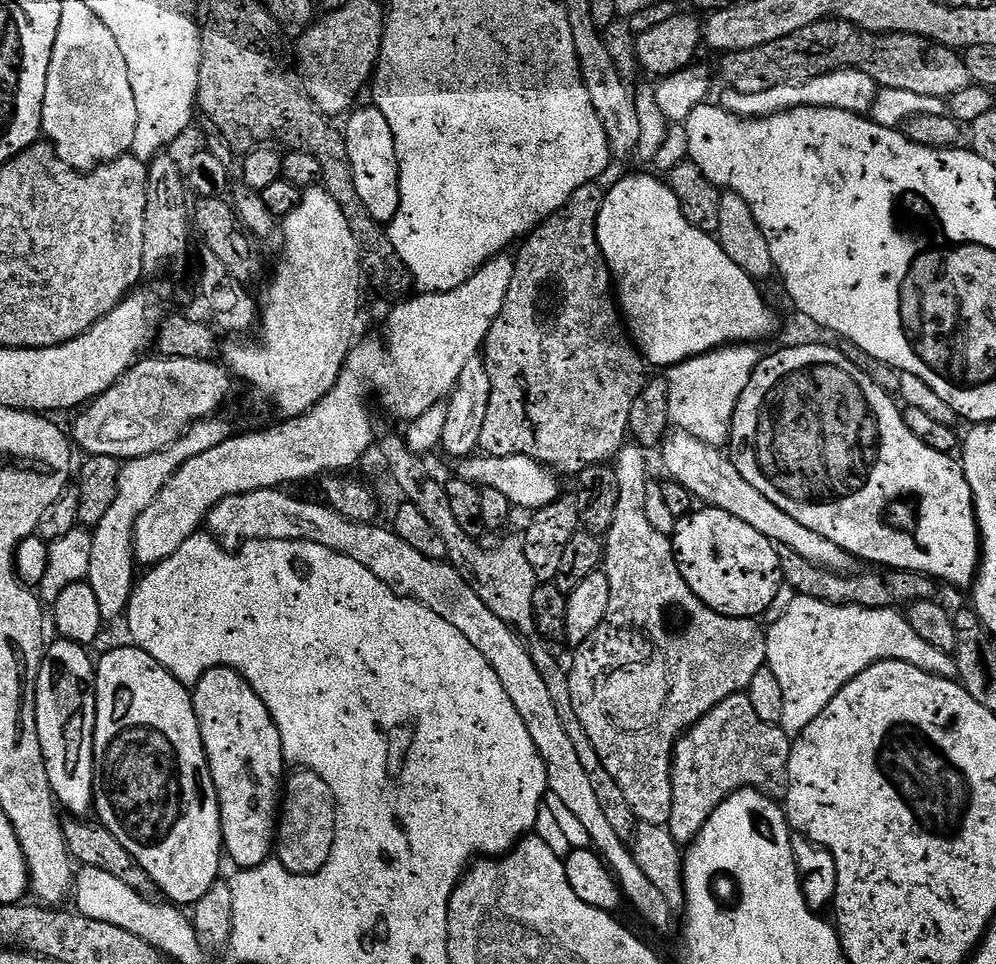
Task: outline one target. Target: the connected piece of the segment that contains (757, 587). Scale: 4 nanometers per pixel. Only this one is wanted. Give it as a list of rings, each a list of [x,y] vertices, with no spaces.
[[[707,506],[701,509],[701,512],[693,510],[688,515],[679,517],[676,522],[676,531],[670,537],[672,549],[676,552],[678,570],[682,578],[686,578],[686,586],[690,586],[692,593],[718,614],[743,620],[763,617],[770,602],[774,602],[782,583],[779,556],[781,553],[777,545],[762,534],[758,534],[754,526],[746,526],[746,522],[734,518],[734,514],[726,514],[726,510]]]

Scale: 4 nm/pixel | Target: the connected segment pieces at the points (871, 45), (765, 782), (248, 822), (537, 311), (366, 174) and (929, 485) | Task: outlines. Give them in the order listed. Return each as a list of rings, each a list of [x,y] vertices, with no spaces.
[[[825,18],[810,26],[802,26],[802,30],[786,34],[786,38],[775,40],[766,46],[727,53],[721,59],[724,60],[720,64],[721,78],[729,84],[732,92],[740,92],[743,96],[762,94],[766,90],[774,90],[774,86],[808,84],[814,78],[822,78],[832,72],[843,72],[846,68],[856,68],[865,72],[880,88],[910,90],[914,94],[941,98],[949,98],[974,84],[961,53],[947,44],[938,44],[926,36],[912,36],[909,32],[868,32],[865,28],[852,24],[847,18],[832,19]]]
[[[739,692],[714,706],[677,740],[672,752],[672,805],[666,827],[677,844],[691,844],[710,814],[738,790],[754,788],[765,796],[787,797],[792,745],[783,728],[758,718],[747,694]]]
[[[212,668],[191,689],[194,714],[208,755],[208,769],[220,803],[220,825],[224,839],[223,851],[237,865],[237,869],[257,868],[273,855],[276,843],[276,826],[282,807],[282,781],[285,779],[286,761],[282,738],[270,710],[254,694],[250,682],[229,668]]]
[[[589,182],[578,190],[574,190],[574,194],[564,206],[543,221],[523,241],[525,244],[520,250],[520,257],[518,255],[515,257],[516,269],[514,278],[510,282],[510,290],[506,294],[506,302],[502,306],[498,318],[490,326],[482,349],[484,365],[490,374],[490,410],[486,410],[486,423],[482,426],[480,448],[489,456],[525,456],[534,458],[539,464],[544,465],[545,468],[551,468],[557,474],[563,474],[563,472],[579,474],[585,468],[593,468],[596,464],[608,464],[626,443],[626,437],[629,435],[630,406],[634,406],[634,398],[638,398],[638,394],[642,394],[646,383],[646,375],[644,376],[646,361],[628,334],[614,295],[612,272],[598,246],[596,223],[598,222],[598,210],[602,210],[605,193],[605,189],[599,188],[600,186],[599,183]]]
[[[375,106],[359,108],[347,117],[348,125],[343,125],[342,128],[346,154],[350,154],[350,166],[354,170],[354,186],[358,190],[358,198],[362,198],[366,210],[370,210],[370,218],[387,226],[398,214],[400,205],[400,167],[394,146],[394,130],[390,130],[390,122],[386,122],[386,114],[382,114],[382,110]]]
[[[811,344],[775,351],[769,356],[767,353],[761,359],[746,390],[742,390],[742,398],[734,410],[730,455],[738,466],[738,474],[742,474],[742,478],[746,478],[746,482],[750,482],[754,490],[766,494],[766,498],[770,498],[770,502],[774,502],[778,510],[786,510],[786,514],[790,514],[794,522],[802,522],[802,526],[814,530],[814,534],[822,534],[822,538],[838,542],[838,546],[845,548],[857,561],[869,560],[872,564],[885,564],[883,567],[888,570],[923,572],[937,582],[945,580],[956,588],[971,589],[976,582],[976,573],[980,570],[980,527],[976,525],[976,507],[972,505],[972,491],[966,482],[961,461],[949,453],[930,450],[926,442],[919,440],[910,430],[910,426],[906,426],[901,405],[889,393],[883,392],[864,373],[859,363],[847,360],[844,357],[847,355],[841,349]]]

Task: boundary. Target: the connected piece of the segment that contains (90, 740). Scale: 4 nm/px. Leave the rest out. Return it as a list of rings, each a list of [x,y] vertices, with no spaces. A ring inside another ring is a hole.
[[[56,638],[44,649],[40,658],[40,673],[36,679],[36,733],[42,746],[46,774],[50,778],[52,794],[59,807],[76,818],[87,817],[94,808],[92,783],[94,770],[94,730],[96,729],[96,664],[88,657],[89,649],[72,640]]]

